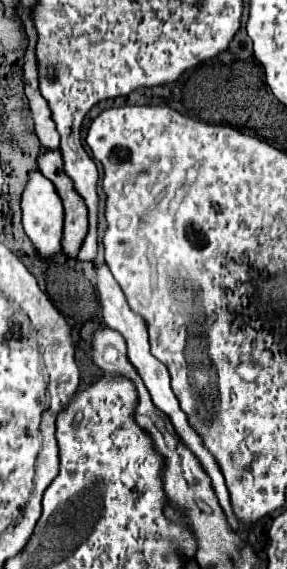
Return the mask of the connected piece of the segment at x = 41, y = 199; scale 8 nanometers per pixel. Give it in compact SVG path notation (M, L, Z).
M33 172L21 200L21 210L23 210L23 228L29 240L33 242L35 252L41 258L51 258L61 250L61 236L63 236L63 204L61 198L55 190L55 186L41 174Z

